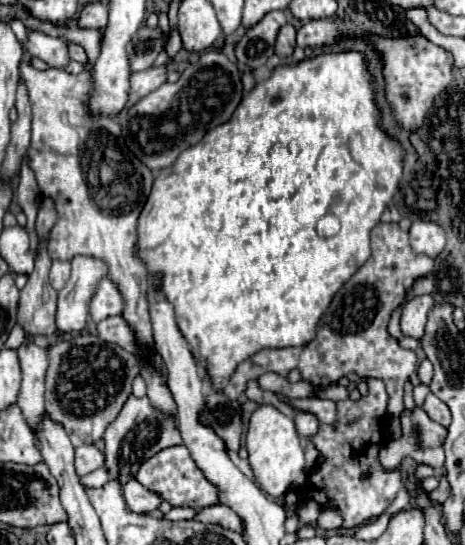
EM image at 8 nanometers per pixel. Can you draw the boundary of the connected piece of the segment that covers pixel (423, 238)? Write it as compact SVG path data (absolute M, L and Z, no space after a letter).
M416 220L410 228L410 246L416 254L424 254L430 258L436 258L444 248L444 232L438 224Z

